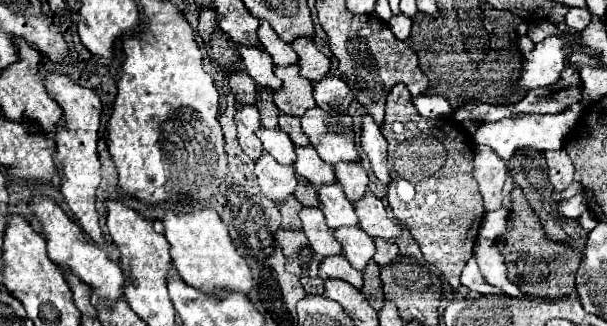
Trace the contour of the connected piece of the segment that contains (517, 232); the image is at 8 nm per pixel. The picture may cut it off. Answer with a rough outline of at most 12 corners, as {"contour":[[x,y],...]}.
{"contour":[[512,190],[496,246],[532,298],[574,292],[582,250],[550,240]]}

